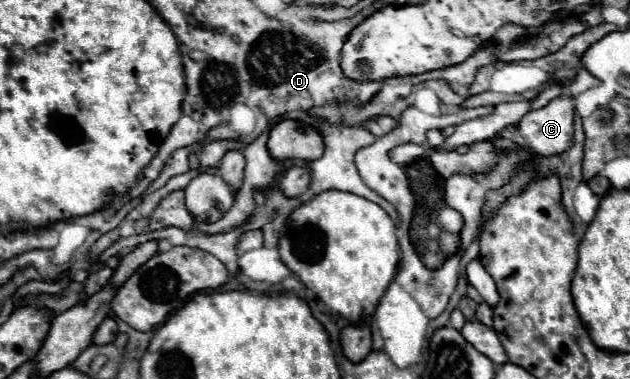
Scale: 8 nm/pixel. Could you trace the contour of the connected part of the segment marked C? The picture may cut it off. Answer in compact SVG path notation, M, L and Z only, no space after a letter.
M558 96L540 110L528 112L514 128L524 138L522 148L538 156L558 156L574 146L574 100Z

